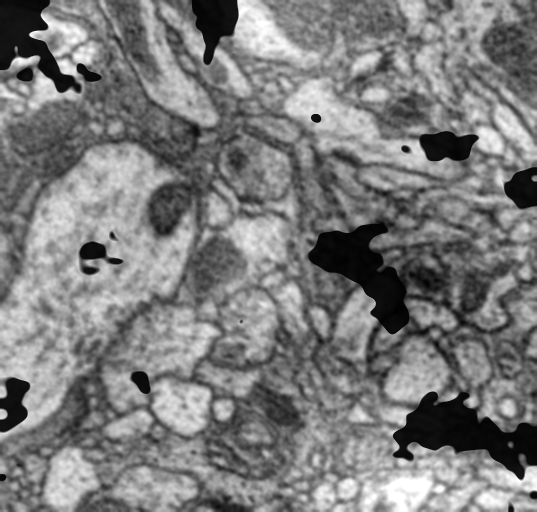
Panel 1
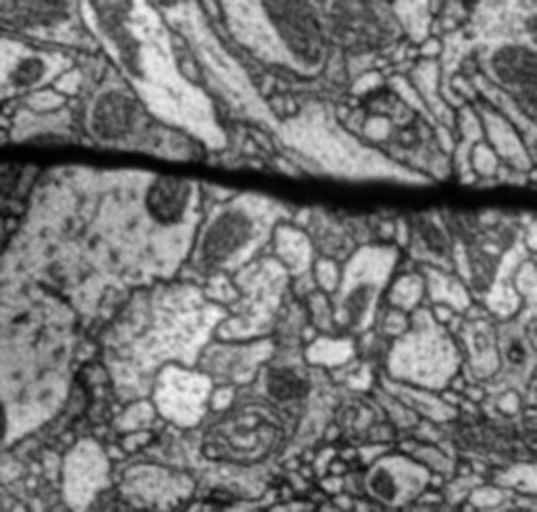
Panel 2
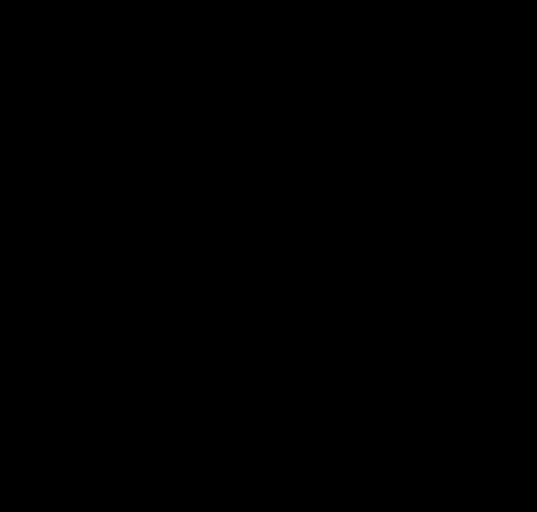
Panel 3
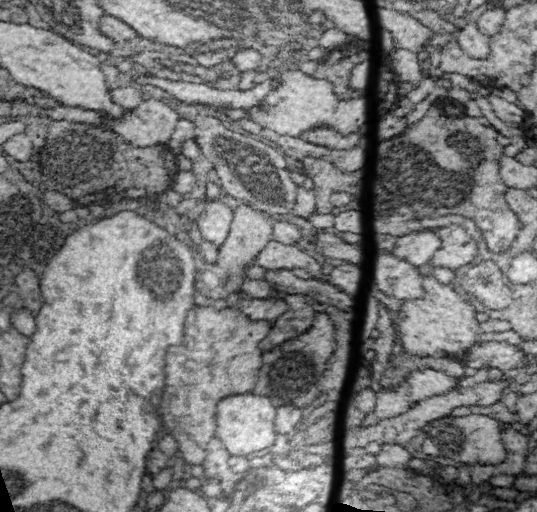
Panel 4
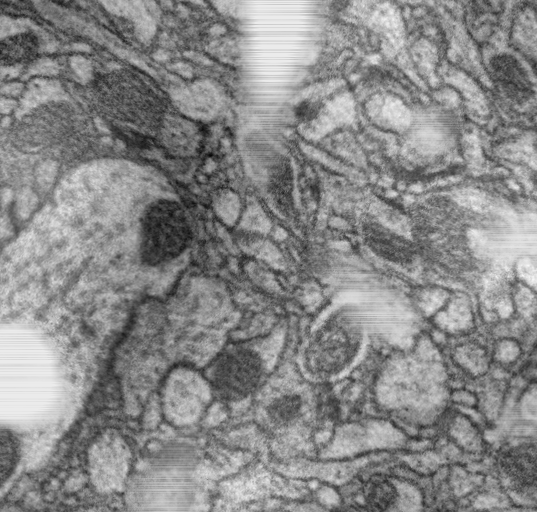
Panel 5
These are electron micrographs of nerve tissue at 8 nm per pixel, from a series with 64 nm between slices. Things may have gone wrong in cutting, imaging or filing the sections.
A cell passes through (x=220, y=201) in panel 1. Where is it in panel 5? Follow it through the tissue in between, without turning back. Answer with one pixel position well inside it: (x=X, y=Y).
(x=227, y=204)

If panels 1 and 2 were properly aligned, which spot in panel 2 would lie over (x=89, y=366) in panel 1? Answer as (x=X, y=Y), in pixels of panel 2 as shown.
(x=90, y=348)

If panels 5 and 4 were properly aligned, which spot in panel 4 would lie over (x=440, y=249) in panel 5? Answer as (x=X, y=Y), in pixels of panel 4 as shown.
(x=413, y=187)

